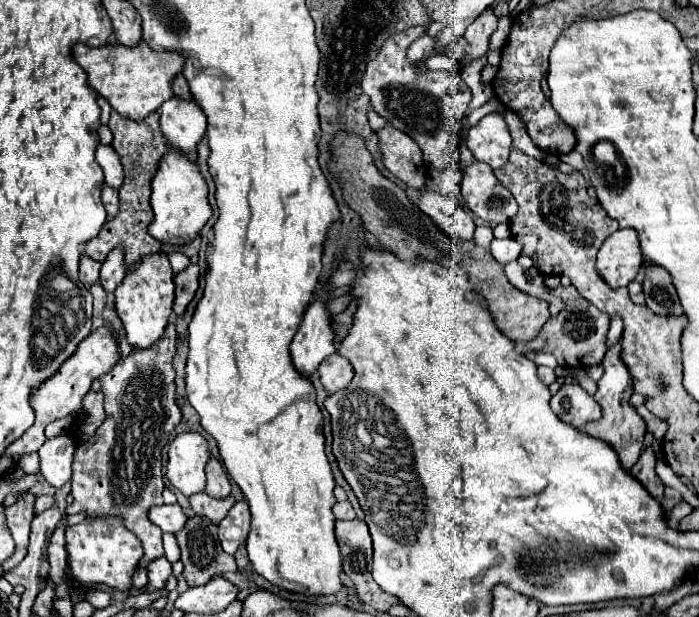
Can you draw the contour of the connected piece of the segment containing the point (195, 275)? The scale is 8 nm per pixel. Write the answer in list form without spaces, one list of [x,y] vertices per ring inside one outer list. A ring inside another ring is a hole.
[[[189,265],[187,269],[175,273],[175,305],[173,305],[173,313],[181,315],[185,311],[185,307],[189,305],[189,301],[195,297],[195,291],[199,287],[197,283],[199,279],[199,267],[197,265]]]

